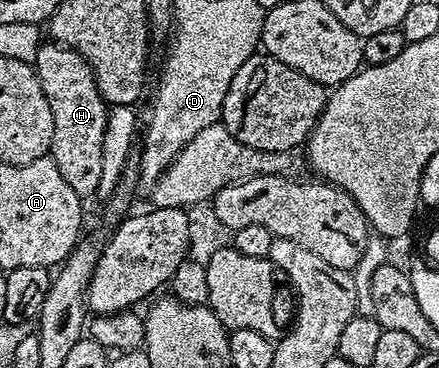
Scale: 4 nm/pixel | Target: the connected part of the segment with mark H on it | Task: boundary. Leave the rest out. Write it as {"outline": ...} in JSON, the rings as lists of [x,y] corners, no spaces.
{"outline":[[[53,40],[43,41],[32,65],[54,117],[49,157],[53,158],[56,168],[60,168],[60,176],[68,180],[68,188],[72,188],[72,192],[76,192],[79,198],[89,199],[89,194],[98,194],[100,184],[108,103],[98,91],[92,68],[84,56],[72,48],[60,46]]]}

